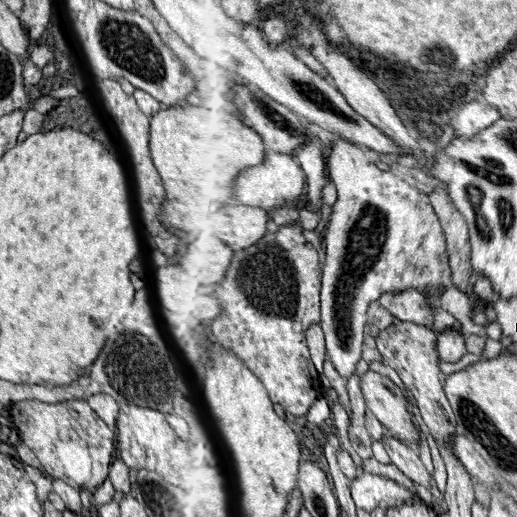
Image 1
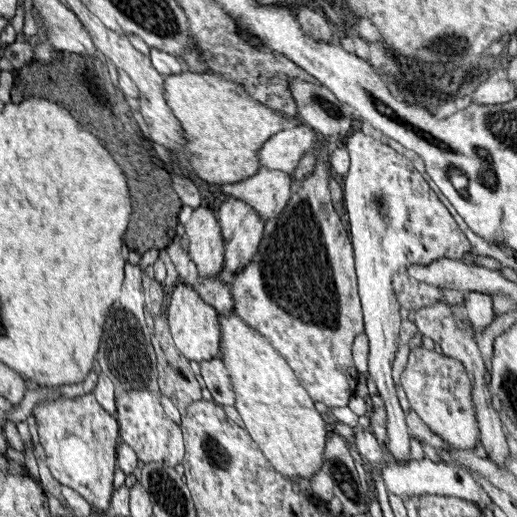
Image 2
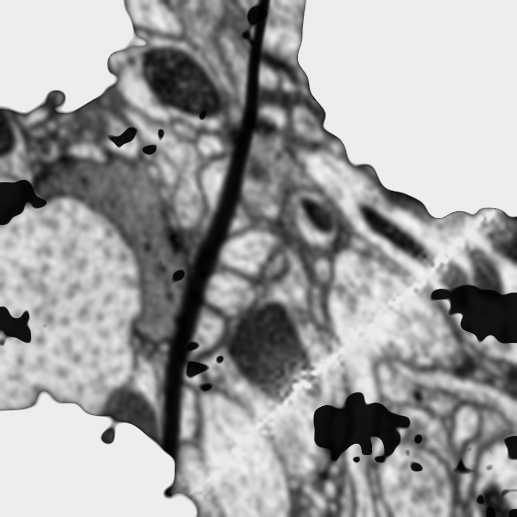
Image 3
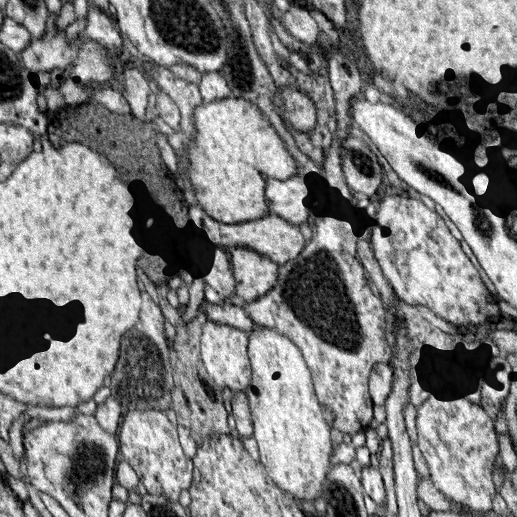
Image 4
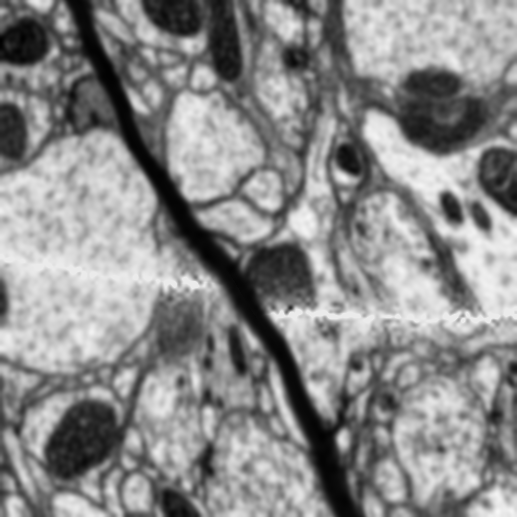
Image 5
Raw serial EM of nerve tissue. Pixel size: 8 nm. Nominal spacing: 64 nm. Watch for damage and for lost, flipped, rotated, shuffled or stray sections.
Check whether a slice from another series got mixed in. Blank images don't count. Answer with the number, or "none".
none

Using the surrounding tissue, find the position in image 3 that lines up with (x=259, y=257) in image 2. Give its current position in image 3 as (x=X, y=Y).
(x=233, y=348)

